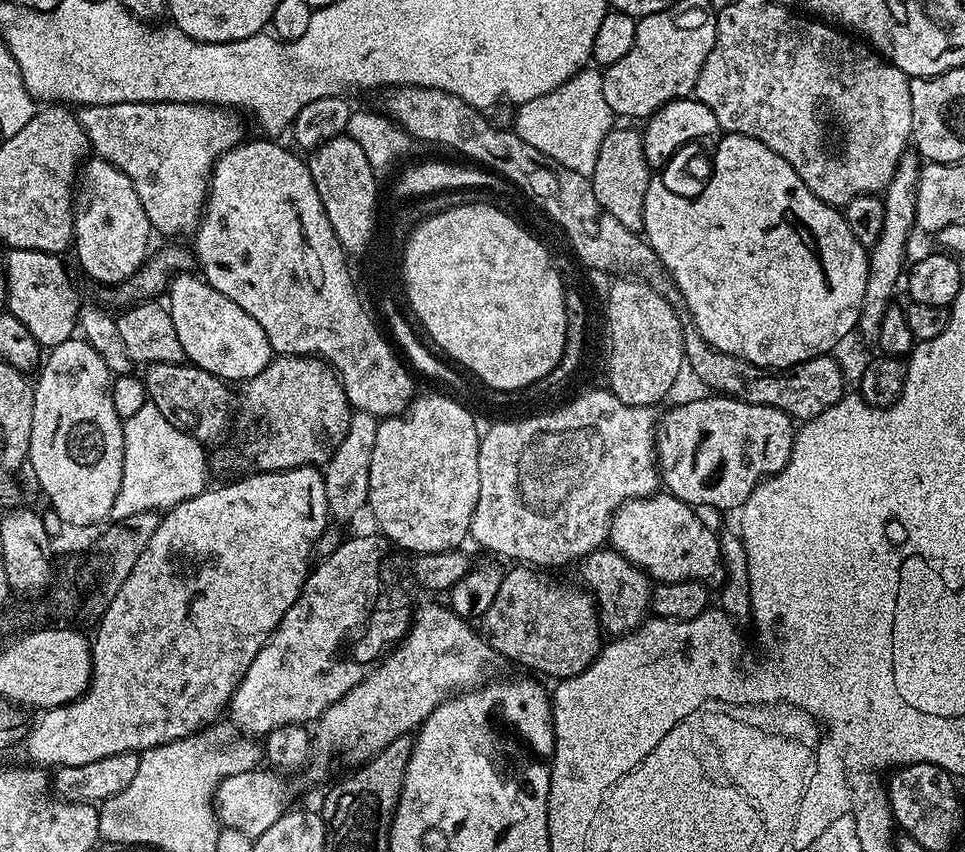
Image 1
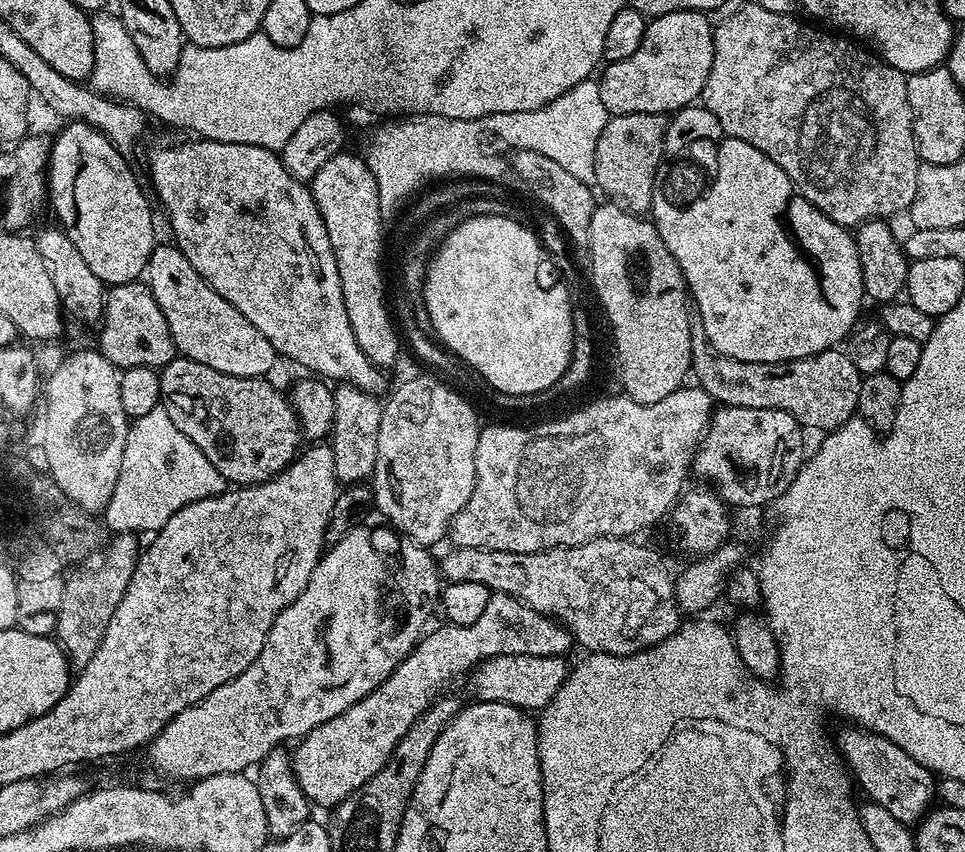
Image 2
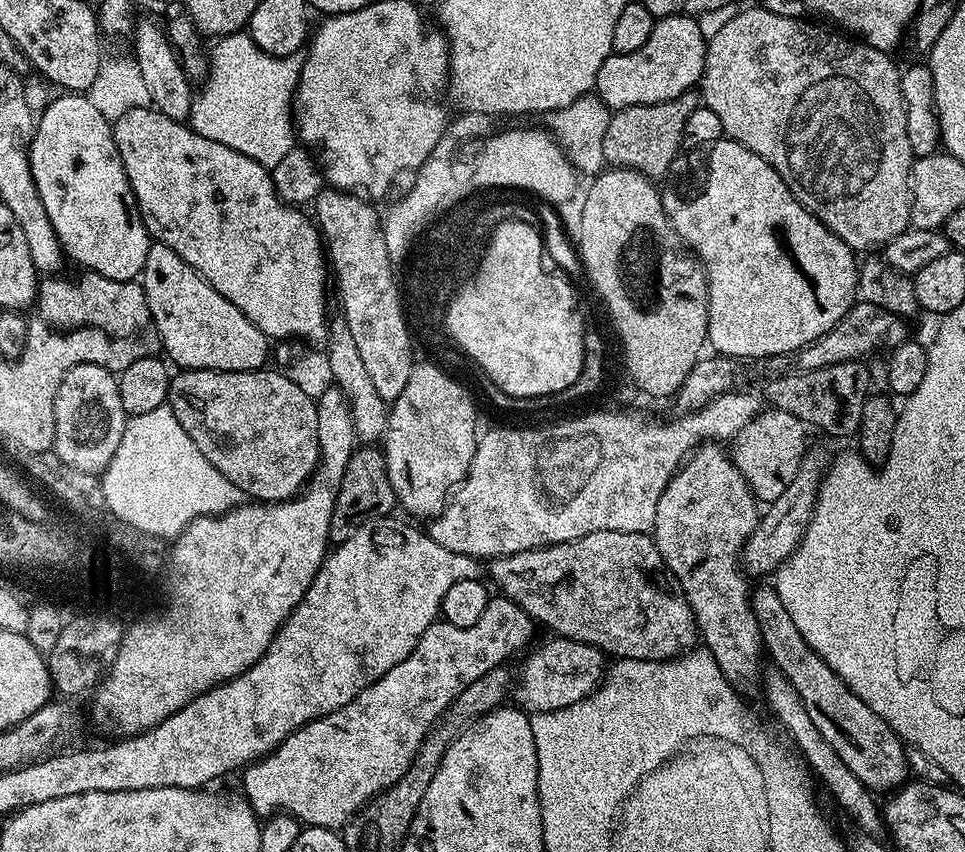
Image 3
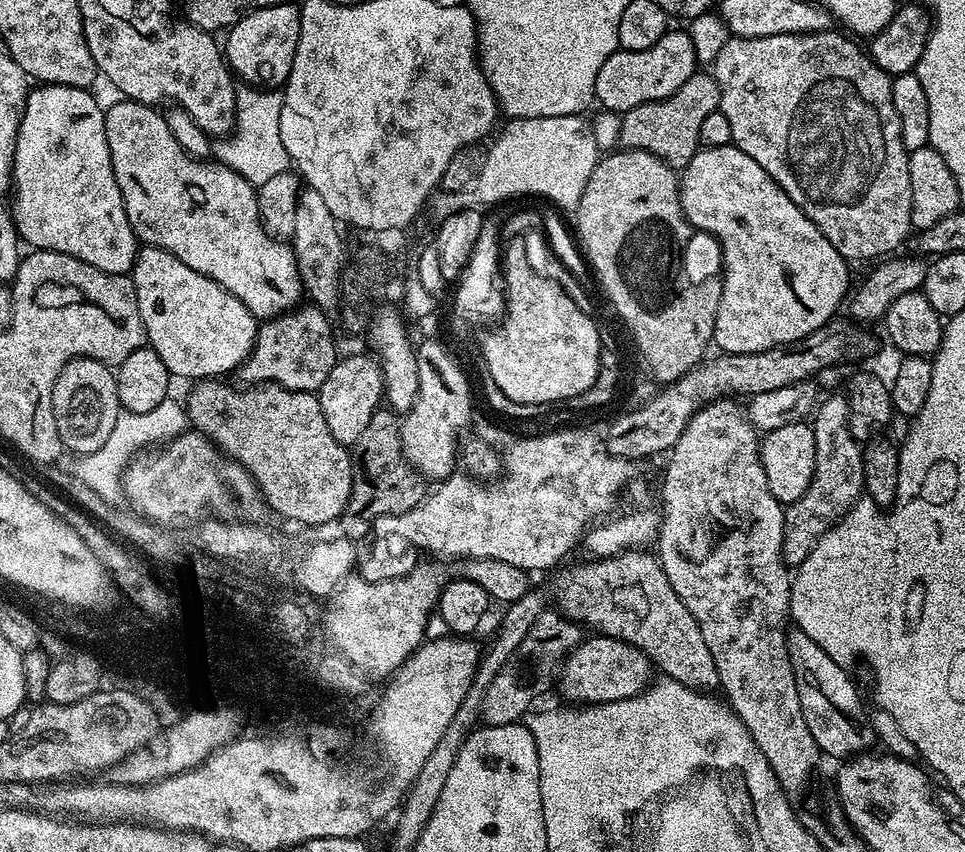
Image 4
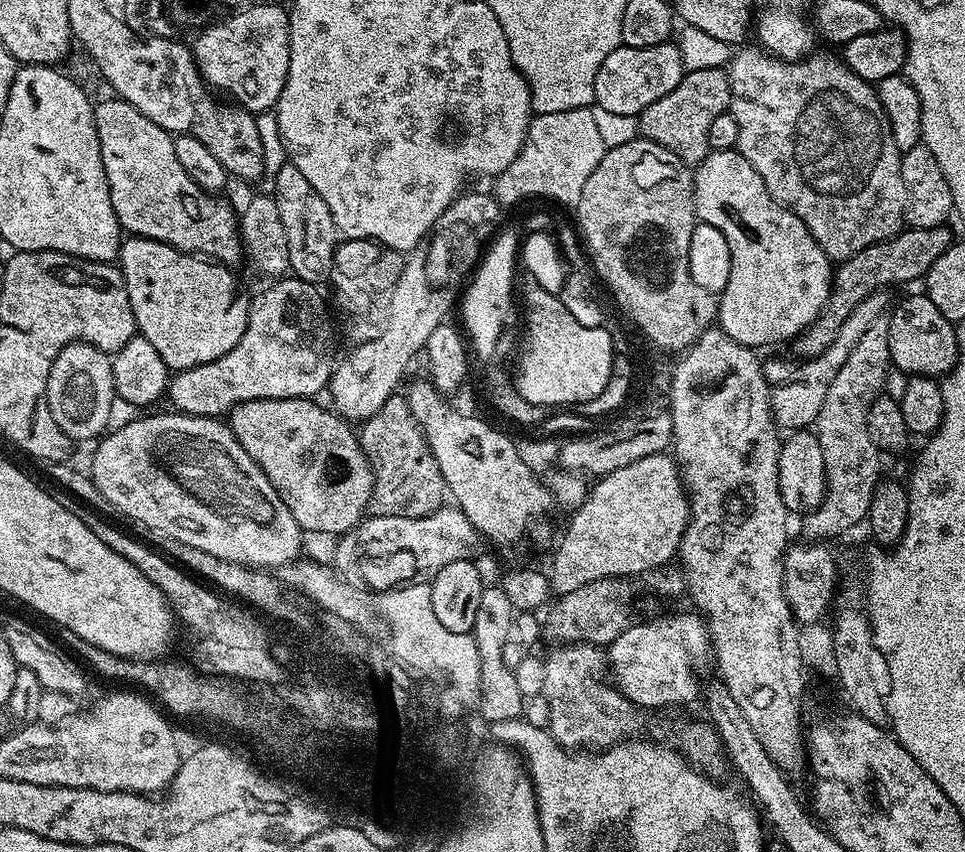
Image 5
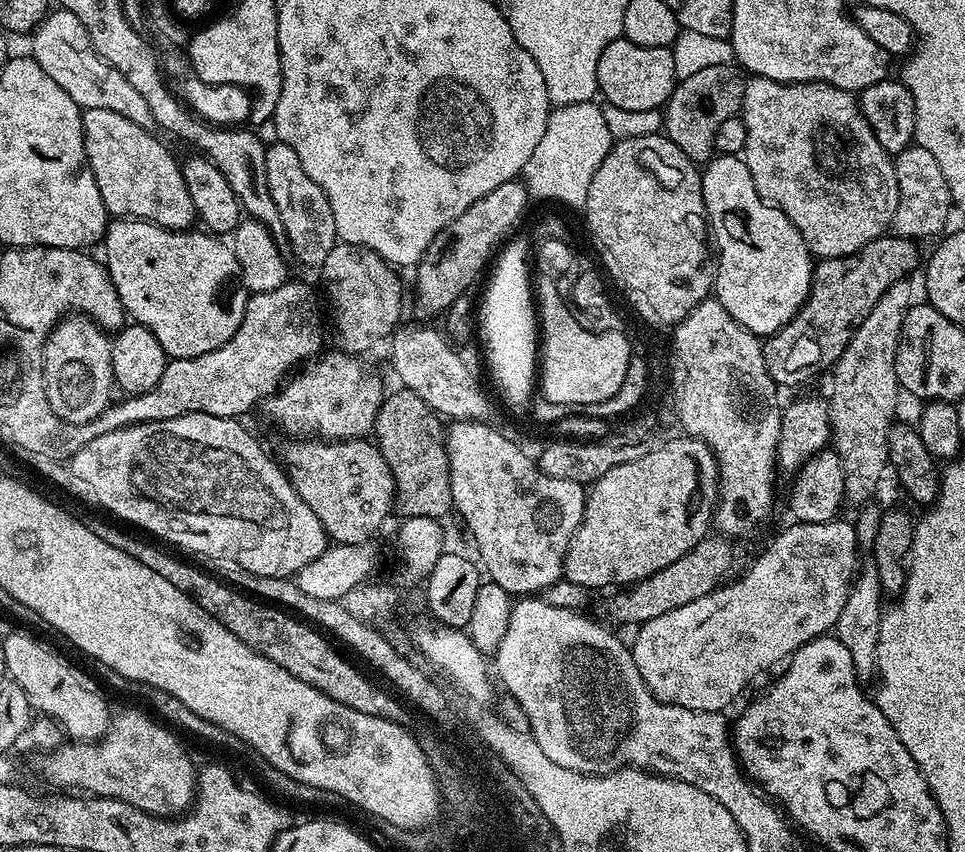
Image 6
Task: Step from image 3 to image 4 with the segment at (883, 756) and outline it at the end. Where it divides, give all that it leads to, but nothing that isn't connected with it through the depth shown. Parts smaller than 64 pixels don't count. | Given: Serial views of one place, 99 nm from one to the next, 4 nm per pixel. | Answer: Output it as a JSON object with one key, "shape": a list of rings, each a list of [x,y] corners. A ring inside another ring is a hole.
{"shape":[[[794,628],[788,632],[787,650],[794,678],[797,680],[798,699],[802,706],[802,717],[806,720],[814,742],[825,757],[851,758],[867,753],[877,736],[869,724],[869,713],[860,701],[860,692],[839,660],[830,658],[822,646],[804,631]]]}

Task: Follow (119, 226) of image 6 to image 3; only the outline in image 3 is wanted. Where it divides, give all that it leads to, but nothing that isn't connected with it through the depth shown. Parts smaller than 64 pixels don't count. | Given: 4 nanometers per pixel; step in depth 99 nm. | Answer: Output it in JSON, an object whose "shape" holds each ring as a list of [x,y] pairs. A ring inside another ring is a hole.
{"shape":[[[149,243],[142,273],[146,302],[160,335],[163,355],[180,370],[205,368],[219,372],[245,372],[265,367],[269,337],[265,336],[234,302],[206,282],[174,250]]]}

